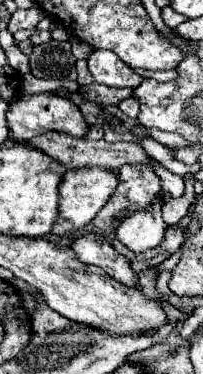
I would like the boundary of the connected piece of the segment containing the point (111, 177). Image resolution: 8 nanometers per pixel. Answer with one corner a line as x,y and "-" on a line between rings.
83,167
75,171
67,171
61,185
59,185
59,217
53,223
53,235
57,237
71,237
73,233
85,229
89,225
97,211
109,201
117,187
119,179
113,173
113,169
103,169
103,167

